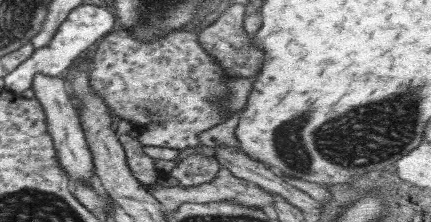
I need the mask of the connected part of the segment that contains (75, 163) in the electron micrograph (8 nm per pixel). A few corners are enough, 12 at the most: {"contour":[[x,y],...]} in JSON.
{"contour":[[37,73],[29,93],[45,113],[57,163],[70,179],[93,169],[64,80]]}

